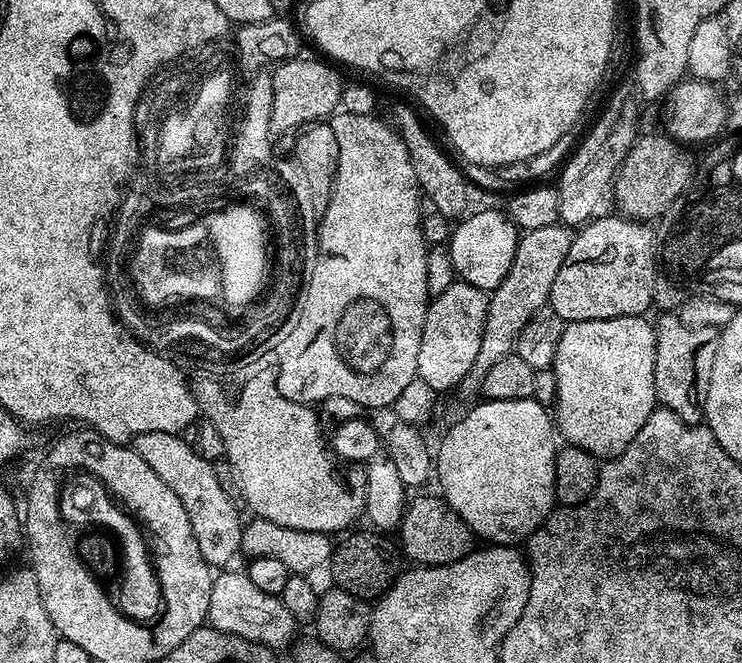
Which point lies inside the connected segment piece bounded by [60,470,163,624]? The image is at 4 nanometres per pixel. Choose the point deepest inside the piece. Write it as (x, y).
(84, 499)

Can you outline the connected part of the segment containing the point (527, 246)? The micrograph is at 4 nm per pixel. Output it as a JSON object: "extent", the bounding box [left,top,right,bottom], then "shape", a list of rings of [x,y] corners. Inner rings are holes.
{"extent":[458,222,573,396],"shape":[[[559,222],[521,235],[518,246],[514,250],[514,262],[510,262],[510,270],[506,278],[488,297],[488,313],[486,326],[482,330],[482,346],[478,346],[478,358],[474,358],[474,366],[470,366],[466,378],[462,378],[458,385],[459,391],[464,391],[468,396],[477,395],[490,366],[494,366],[499,359],[506,358],[516,350],[518,334],[522,334],[522,326],[526,326],[526,322],[530,322],[530,318],[548,304],[554,278],[558,278],[558,270],[562,270],[562,262],[566,262],[566,254],[572,245],[573,235],[573,229],[569,225]]]}

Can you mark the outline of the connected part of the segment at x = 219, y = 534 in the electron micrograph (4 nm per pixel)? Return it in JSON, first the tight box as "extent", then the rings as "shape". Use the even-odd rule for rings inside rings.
{"extent":[130,430,242,566],"shape":[[[150,430],[135,436],[130,441],[130,446],[154,470],[154,473],[158,474],[158,478],[162,478],[162,482],[166,482],[166,486],[170,486],[170,490],[174,490],[174,494],[178,494],[182,506],[186,506],[186,518],[190,518],[190,530],[194,530],[194,542],[198,542],[198,550],[202,554],[202,558],[209,566],[217,566],[216,564],[224,564],[220,566],[231,565],[228,563],[235,556],[238,556],[240,549],[242,519],[240,520],[240,512],[236,509],[237,501],[228,496],[226,490],[222,490],[222,482],[218,482],[218,474],[213,461],[194,454],[194,450],[190,450],[190,446],[186,446],[183,435],[174,432]]]}

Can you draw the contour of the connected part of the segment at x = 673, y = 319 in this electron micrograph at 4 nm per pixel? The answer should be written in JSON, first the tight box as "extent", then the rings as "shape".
{"extent":[654,314,710,424],"shape":[[[664,314],[660,321],[655,321],[654,327],[656,330],[656,361],[654,362],[654,386],[656,387],[656,399],[661,405],[670,410],[674,410],[674,414],[678,414],[678,418],[682,418],[685,424],[698,424],[702,420],[702,408],[699,403],[692,404],[692,391],[696,388],[696,355],[700,352],[700,347],[704,344],[704,339],[710,336],[709,329],[706,328],[692,328],[686,322],[682,322],[679,314]]]}

